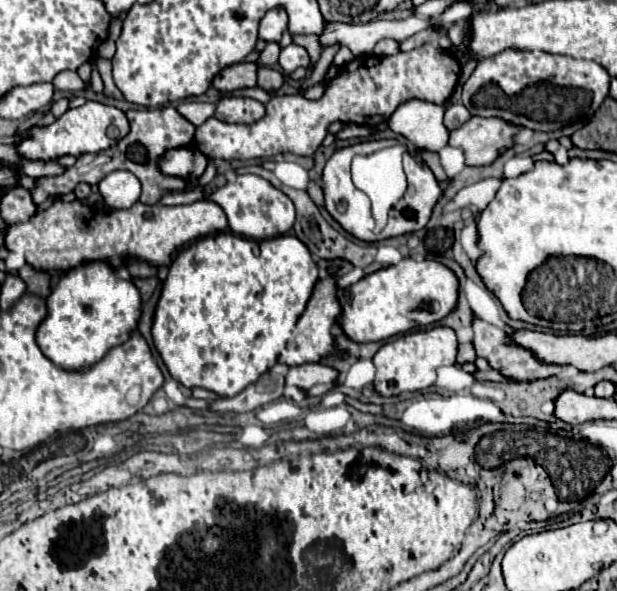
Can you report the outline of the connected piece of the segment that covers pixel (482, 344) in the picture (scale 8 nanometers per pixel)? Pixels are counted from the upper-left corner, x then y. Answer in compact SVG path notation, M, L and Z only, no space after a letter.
M478 316L472 322L474 340L472 346L476 356L484 358L494 370L514 382L532 382L540 378L550 378L560 374L562 366L546 366L542 362L534 362L526 350L518 350L518 346L502 346L502 330L486 324Z

